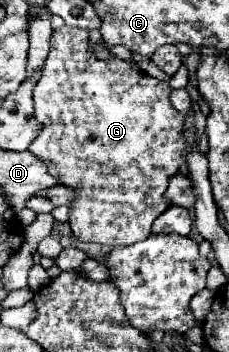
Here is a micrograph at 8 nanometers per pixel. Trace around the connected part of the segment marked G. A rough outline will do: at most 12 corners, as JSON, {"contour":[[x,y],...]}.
{"contour":[[89,29],[51,35],[29,151],[79,241],[171,207],[185,115]]}

